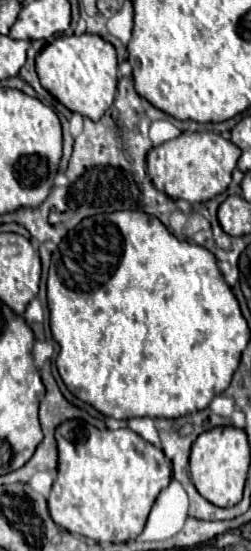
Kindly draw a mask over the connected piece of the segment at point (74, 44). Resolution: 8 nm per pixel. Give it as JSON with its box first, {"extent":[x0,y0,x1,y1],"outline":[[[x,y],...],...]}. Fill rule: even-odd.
{"extent":[37,34,117,120],"outline":[[[99,34],[59,36],[39,52],[37,76],[41,86],[71,112],[99,120],[113,104],[117,90],[117,54]]]}

